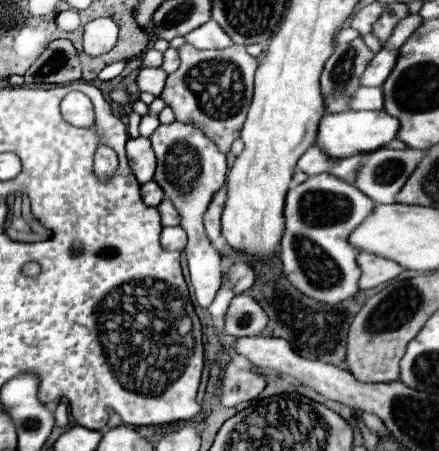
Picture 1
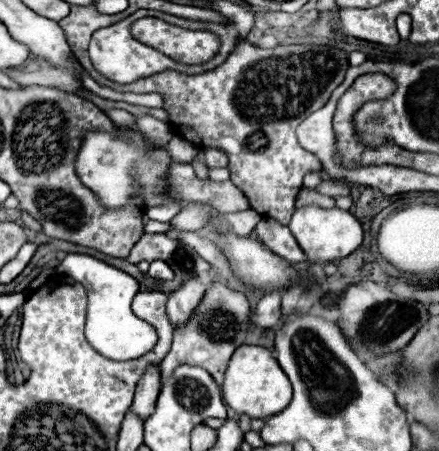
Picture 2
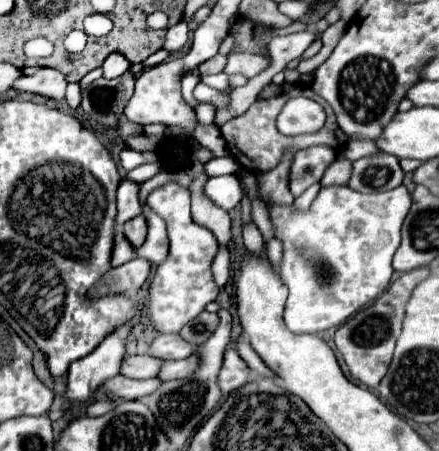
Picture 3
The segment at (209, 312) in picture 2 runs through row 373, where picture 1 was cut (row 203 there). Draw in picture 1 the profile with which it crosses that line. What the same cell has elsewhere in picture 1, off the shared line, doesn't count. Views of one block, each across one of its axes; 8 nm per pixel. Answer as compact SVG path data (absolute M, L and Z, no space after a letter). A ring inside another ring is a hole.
M222 186L210 200L208 210L204 214L204 226L206 226L206 234L210 236L212 242L216 242L220 238L220 216L226 204L226 186ZM162 200L158 206L160 214L162 214L162 226L178 226L180 224L180 216L174 208L174 204L170 204L170 200Z

